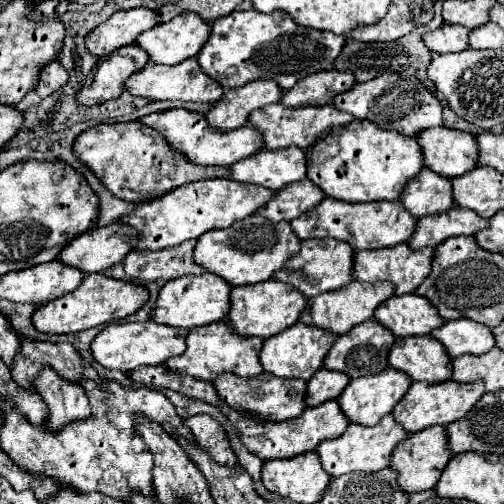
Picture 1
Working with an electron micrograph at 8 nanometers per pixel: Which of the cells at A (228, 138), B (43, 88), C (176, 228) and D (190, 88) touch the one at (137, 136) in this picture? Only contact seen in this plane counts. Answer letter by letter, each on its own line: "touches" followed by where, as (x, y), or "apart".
A: touches (179, 151)
B: apart
C: touches (182, 186)
D: apart

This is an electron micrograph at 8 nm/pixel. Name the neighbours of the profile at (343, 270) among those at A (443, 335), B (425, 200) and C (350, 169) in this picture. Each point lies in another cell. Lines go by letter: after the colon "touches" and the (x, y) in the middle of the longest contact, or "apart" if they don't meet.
A: apart
B: apart
C: apart

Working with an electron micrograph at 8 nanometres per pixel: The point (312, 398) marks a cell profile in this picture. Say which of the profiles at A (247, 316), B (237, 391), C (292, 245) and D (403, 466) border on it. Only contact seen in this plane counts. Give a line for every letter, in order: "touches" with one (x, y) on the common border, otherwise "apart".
A: apart
B: touches (304, 394)
C: apart
D: apart

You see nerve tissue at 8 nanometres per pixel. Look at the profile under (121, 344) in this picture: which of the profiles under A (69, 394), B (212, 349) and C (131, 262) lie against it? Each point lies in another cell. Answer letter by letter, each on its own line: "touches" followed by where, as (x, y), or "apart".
A: apart
B: touches (180, 353)
C: apart

